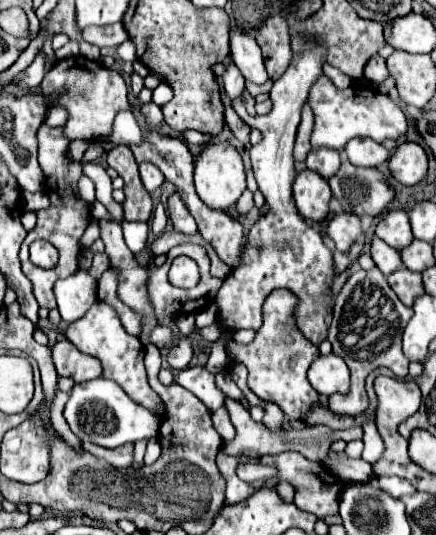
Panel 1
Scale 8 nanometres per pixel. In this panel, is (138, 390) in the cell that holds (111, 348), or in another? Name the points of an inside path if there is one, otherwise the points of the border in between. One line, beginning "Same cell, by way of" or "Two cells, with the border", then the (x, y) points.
Same cell, by way of (112, 350), (125, 372)

